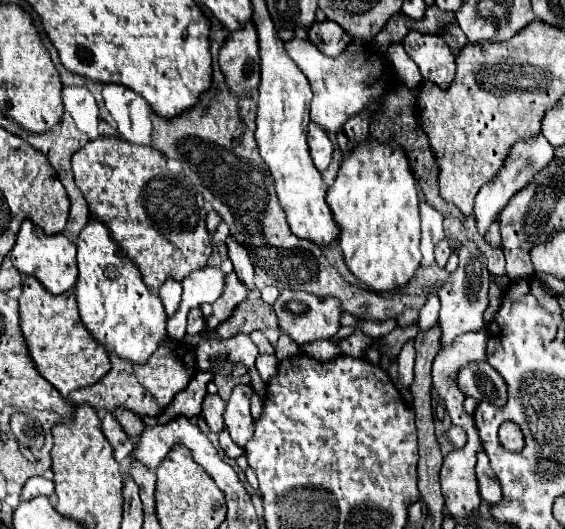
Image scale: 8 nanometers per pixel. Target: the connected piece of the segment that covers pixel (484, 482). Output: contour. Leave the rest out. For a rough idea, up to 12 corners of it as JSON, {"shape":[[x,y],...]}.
{"shape":[[485,452],[477,454],[479,492],[489,504],[501,500],[495,472]]}

